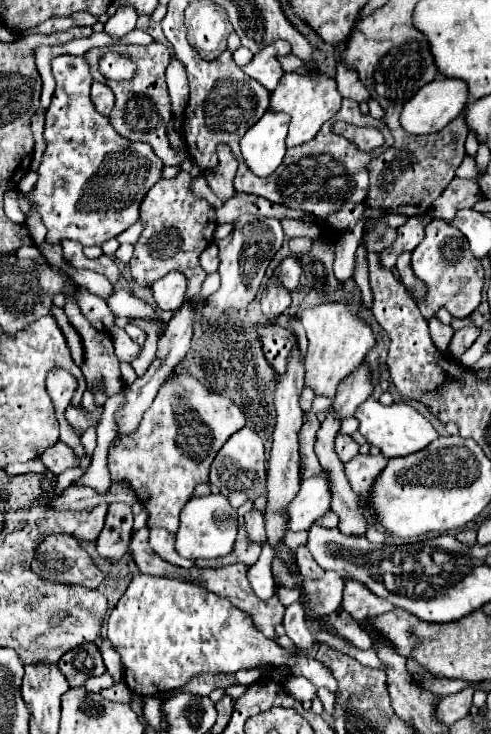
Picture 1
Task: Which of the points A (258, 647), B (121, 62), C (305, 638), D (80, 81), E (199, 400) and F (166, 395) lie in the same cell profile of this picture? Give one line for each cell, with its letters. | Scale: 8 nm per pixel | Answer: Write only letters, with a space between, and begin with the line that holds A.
A
B
C
D
E F

